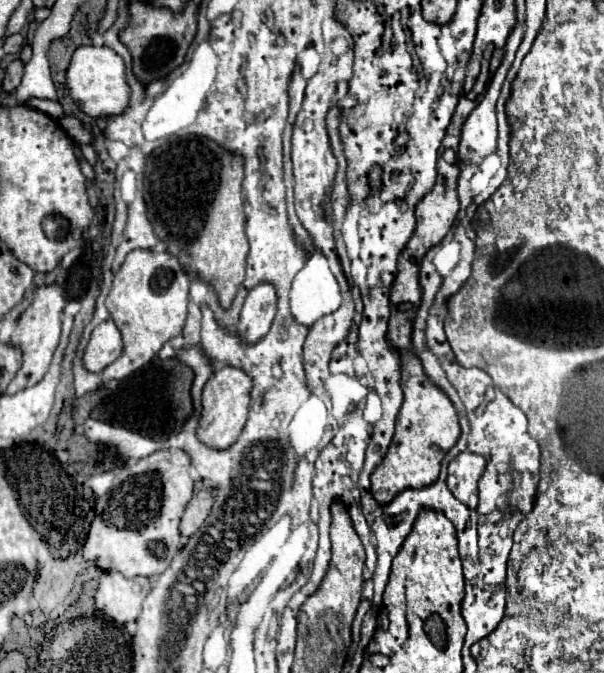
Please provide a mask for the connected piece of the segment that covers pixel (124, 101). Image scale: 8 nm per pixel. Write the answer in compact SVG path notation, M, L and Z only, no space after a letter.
M106 46L76 48L66 70L66 86L70 90L72 100L80 106L80 110L92 118L122 114L130 100L130 86L126 84L124 76L124 62L114 50Z

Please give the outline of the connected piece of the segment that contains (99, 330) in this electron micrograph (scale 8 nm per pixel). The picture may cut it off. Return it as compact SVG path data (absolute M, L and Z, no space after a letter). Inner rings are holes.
M106 320L92 330L82 362L86 370L100 374L120 354L122 354L122 336L116 324L112 320Z

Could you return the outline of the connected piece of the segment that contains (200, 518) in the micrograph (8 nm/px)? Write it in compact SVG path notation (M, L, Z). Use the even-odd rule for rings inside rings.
M198 482L194 486L194 496L184 510L184 516L182 516L182 522L180 522L180 534L186 536L186 538L192 536L204 524L212 504L214 504L212 488L204 488L202 482Z

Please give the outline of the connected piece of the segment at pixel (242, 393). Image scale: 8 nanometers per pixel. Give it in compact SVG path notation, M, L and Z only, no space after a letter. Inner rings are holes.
M218 368L202 390L202 416L196 436L214 450L224 450L234 444L246 424L246 408L250 402L250 378L238 368Z

